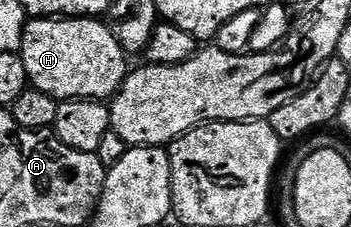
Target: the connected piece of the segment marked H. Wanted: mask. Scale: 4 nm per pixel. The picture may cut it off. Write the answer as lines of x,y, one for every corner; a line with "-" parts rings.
32,18
25,25
18,53
22,64
26,64
26,76
31,89
46,92
51,98
57,100
65,98
111,99
130,73
129,59
118,44
118,40
114,40
112,30
103,21
94,18

